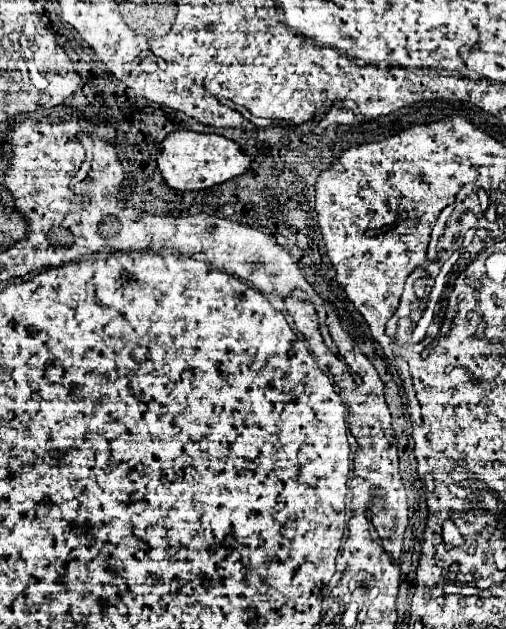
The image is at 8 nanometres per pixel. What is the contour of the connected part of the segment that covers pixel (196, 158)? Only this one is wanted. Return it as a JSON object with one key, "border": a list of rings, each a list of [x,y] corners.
{"border":[[[173,131],[163,139],[161,149],[157,153],[157,165],[163,179],[169,187],[177,191],[201,191],[219,185],[227,179],[243,175],[249,169],[249,163],[251,161],[245,157],[245,153],[235,141],[215,133]]]}

